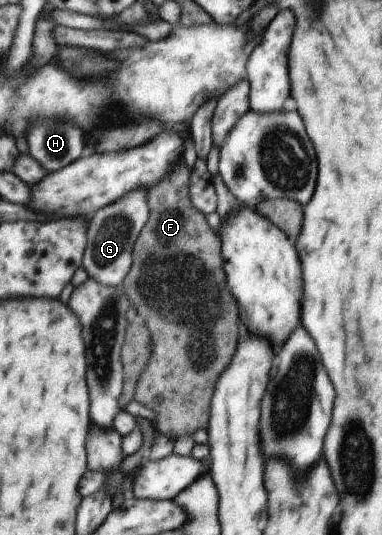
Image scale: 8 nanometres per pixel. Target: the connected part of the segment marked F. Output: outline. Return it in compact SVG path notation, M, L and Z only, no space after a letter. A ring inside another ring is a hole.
M182 156L176 162L176 166L167 174L164 180L158 182L153 188L148 188L147 191L147 207L149 208L149 215L146 224L138 233L136 240L133 242L131 248L131 265L128 274L123 278L123 291L126 298L130 300L130 305L134 306L137 312L137 320L146 322L146 326L154 332L154 345L152 345L151 358L146 362L143 374L138 378L138 387L135 392L135 399L142 403L145 407L151 408L158 415L154 420L150 420L152 428L156 434L168 436L170 440L176 438L184 438L184 434L191 437L196 434L196 430L206 430L210 422L211 400L215 394L217 385L217 378L222 374L226 366L230 364L234 352L238 349L238 340L240 340L240 330L244 330L244 326L240 326L240 314L238 314L238 304L236 298L232 296L232 292L228 290L227 272L223 269L222 258L222 239L219 235L219 230L216 226L212 226L212 222L208 222L208 214L204 214L192 202L191 199L191 172L188 166L184 164Z

